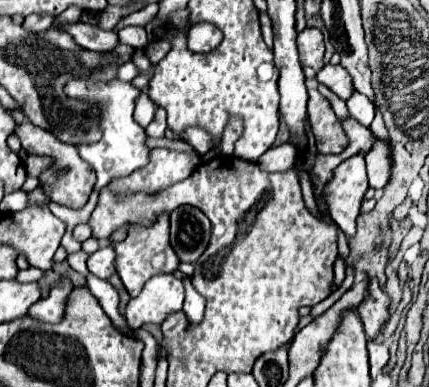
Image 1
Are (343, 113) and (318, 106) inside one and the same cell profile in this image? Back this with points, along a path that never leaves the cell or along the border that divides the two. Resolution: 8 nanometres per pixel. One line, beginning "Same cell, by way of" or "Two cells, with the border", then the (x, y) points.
Two cells, with the border (318, 88), (318, 91), (321, 92), (321, 94), (331, 103), (331, 108), (333, 108), (335, 116), (337, 116), (337, 118), (341, 121)

